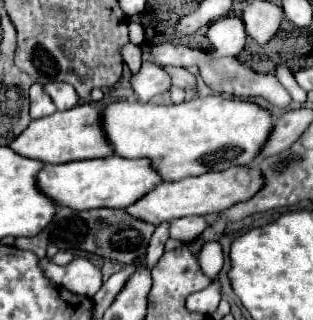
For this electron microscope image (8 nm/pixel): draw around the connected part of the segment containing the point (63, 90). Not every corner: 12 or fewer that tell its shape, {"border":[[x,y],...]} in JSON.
{"border":[[51,82],[47,88],[57,110],[79,104],[75,88],[67,82]]}

